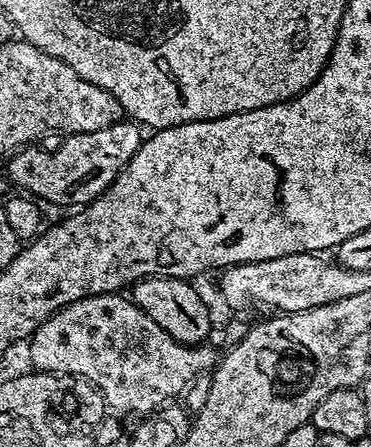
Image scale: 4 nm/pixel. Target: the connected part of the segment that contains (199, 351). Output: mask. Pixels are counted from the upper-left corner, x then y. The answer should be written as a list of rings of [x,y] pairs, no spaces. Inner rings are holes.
[[[122,293],[90,295],[44,320],[28,340],[30,363],[35,372],[47,375],[76,375],[87,379],[102,394],[102,400],[115,416],[146,417],[159,410],[173,395],[178,395],[197,375],[213,372],[216,355],[209,345],[181,344],[165,332],[156,320]]]

